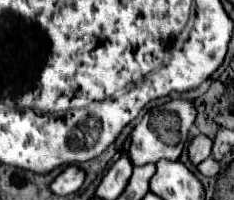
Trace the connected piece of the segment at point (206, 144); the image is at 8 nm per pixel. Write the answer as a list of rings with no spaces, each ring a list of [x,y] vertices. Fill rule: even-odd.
[[[203,134],[195,136],[195,138],[191,140],[189,148],[187,148],[187,154],[189,154],[191,164],[197,166],[197,164],[203,162],[205,158],[209,158],[209,156],[211,156],[211,146],[213,146],[213,140],[211,140],[209,136],[203,136]]]

